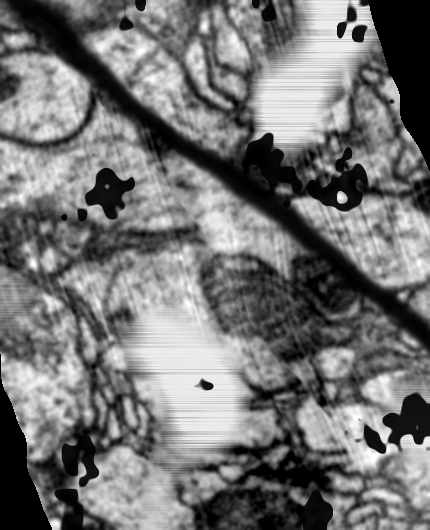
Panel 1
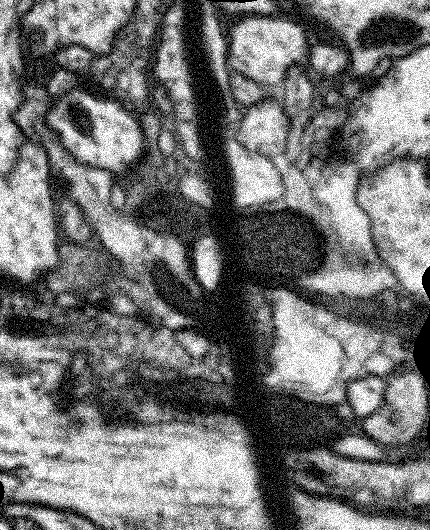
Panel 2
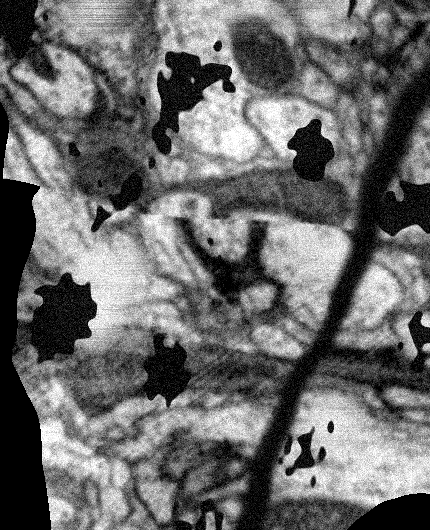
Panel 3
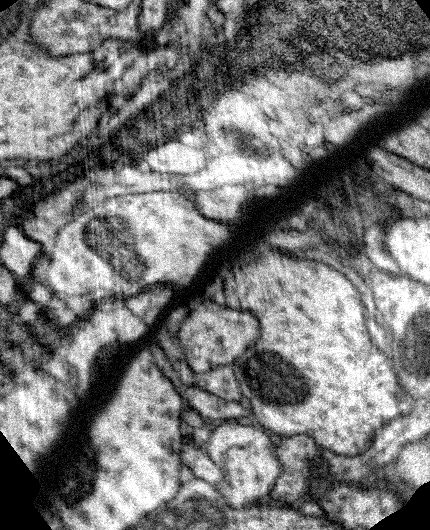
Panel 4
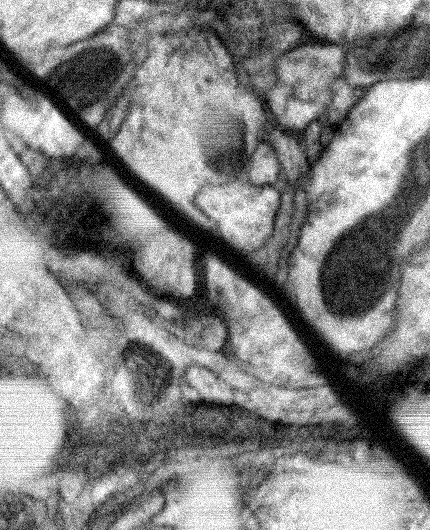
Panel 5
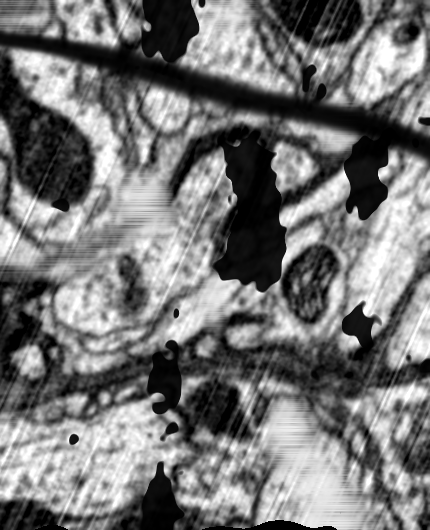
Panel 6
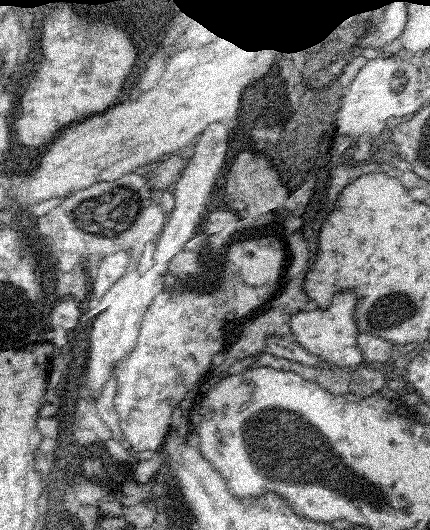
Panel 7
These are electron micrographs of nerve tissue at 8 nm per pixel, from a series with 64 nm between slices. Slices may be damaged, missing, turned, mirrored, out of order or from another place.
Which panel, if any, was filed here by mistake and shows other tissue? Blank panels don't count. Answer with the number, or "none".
1

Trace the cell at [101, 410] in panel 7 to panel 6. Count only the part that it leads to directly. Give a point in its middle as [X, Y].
[115, 341]

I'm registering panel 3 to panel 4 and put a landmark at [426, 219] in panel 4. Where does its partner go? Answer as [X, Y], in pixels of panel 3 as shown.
[42, 103]

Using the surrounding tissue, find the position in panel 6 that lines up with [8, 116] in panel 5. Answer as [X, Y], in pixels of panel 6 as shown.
[417, 60]

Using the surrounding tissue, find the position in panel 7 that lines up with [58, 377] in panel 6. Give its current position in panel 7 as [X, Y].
[77, 444]

